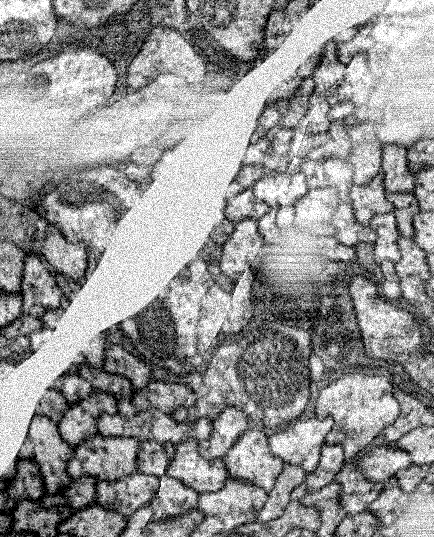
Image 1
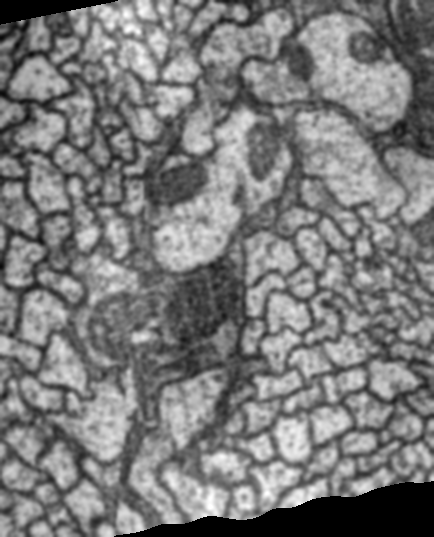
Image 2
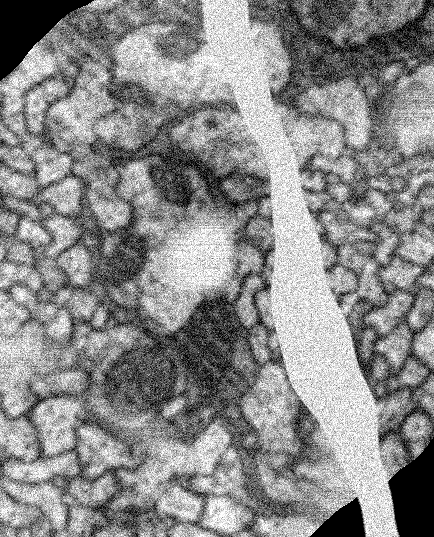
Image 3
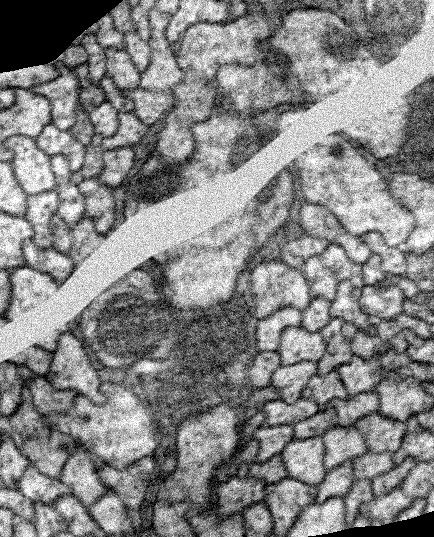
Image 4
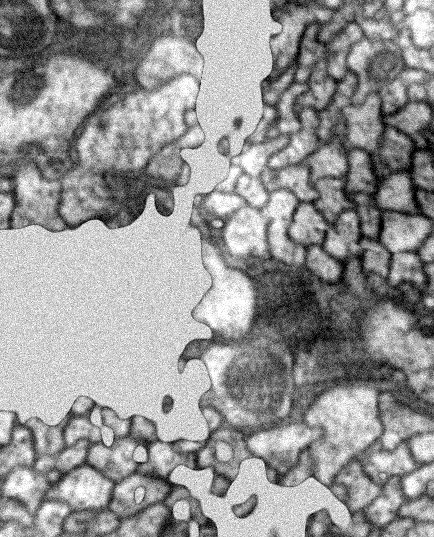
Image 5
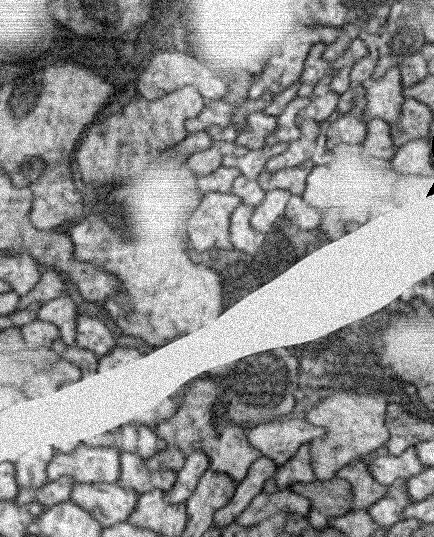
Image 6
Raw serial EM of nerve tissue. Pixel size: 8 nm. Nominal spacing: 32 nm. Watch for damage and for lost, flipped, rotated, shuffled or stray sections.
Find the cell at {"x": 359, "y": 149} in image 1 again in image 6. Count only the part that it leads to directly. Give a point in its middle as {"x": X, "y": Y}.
{"x": 351, "y": 129}

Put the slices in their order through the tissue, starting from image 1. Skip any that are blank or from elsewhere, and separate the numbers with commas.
1, 2, 3, 4, 5, 6

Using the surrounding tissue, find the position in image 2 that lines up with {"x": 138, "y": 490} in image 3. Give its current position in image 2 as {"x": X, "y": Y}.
{"x": 72, "y": 420}

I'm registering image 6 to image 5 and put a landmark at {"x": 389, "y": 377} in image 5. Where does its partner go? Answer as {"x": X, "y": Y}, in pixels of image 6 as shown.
{"x": 399, "y": 390}

